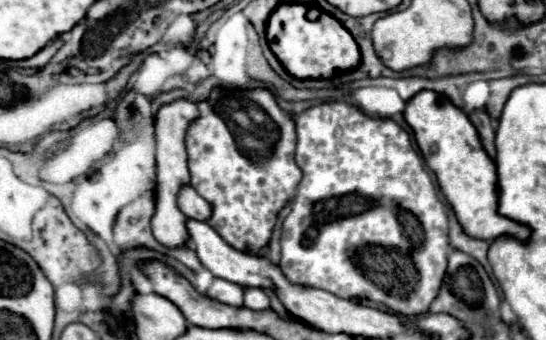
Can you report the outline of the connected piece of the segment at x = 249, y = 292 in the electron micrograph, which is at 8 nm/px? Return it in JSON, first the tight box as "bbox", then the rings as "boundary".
{"bbox":[244,287,270,311],"boundary":[[[248,287],[244,291],[244,305],[252,311],[266,311],[270,307],[270,299],[260,289]]]}

